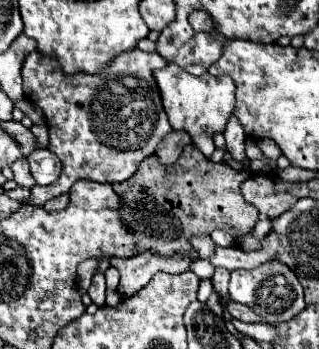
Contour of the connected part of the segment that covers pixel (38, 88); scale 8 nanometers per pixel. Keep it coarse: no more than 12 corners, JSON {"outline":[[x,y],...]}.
{"outline":[[138,48],[98,74],[54,54],[24,60],[60,178],[122,182],[172,130],[152,76]]}

